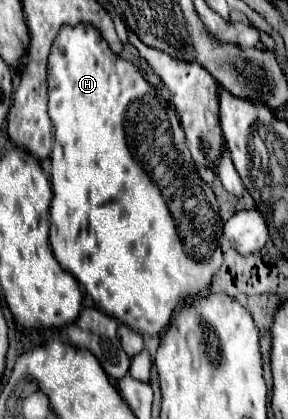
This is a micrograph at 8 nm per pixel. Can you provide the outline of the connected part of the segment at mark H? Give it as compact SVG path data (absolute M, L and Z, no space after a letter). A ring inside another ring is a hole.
M80 23L80 25L74 25L74 27L66 25L66 27L60 29L60 33L54 39L50 57L48 57L48 91L50 91L48 115L54 123L54 149L52 149L52 157L50 157L50 161L52 161L52 173L50 175L52 175L53 197L50 205L50 237L48 237L48 243L54 251L54 257L62 265L62 269L70 271L84 285L86 293L92 297L92 301L96 303L96 307L100 311L104 311L110 317L118 319L120 323L136 329L136 333L140 333L140 335L160 335L168 327L174 309L182 301L192 299L192 297L200 295L202 291L210 289L212 277L220 267L220 259L214 257L210 261L194 261L190 257L208 257L208 253L212 253L212 249L220 249L220 237L222 237L220 203L218 203L212 187L208 183L204 183L202 177L198 175L192 159L190 157L180 157L180 153L176 153L176 149L172 149L172 131L182 131L176 109L168 101L158 99L156 89L142 77L140 69L134 67L132 63L120 59L116 53L112 53L108 43L100 37L100 33L92 25Z

